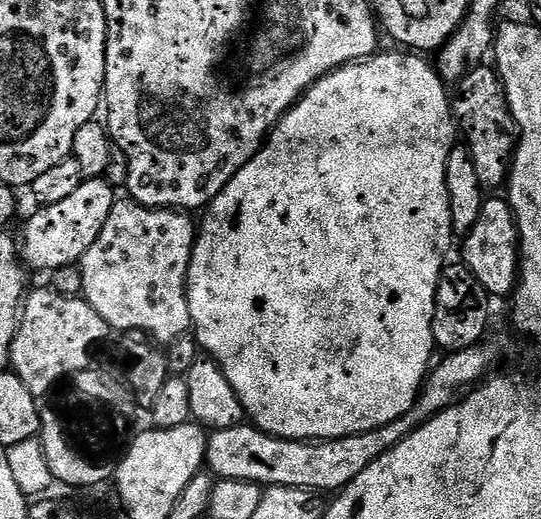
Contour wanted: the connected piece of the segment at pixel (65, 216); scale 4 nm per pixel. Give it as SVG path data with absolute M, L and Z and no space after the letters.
M101 177L83 179L76 192L60 203L35 208L35 213L26 221L26 230L20 236L20 257L31 270L50 269L57 271L77 266L82 256L96 243L104 223L116 200L115 186Z

